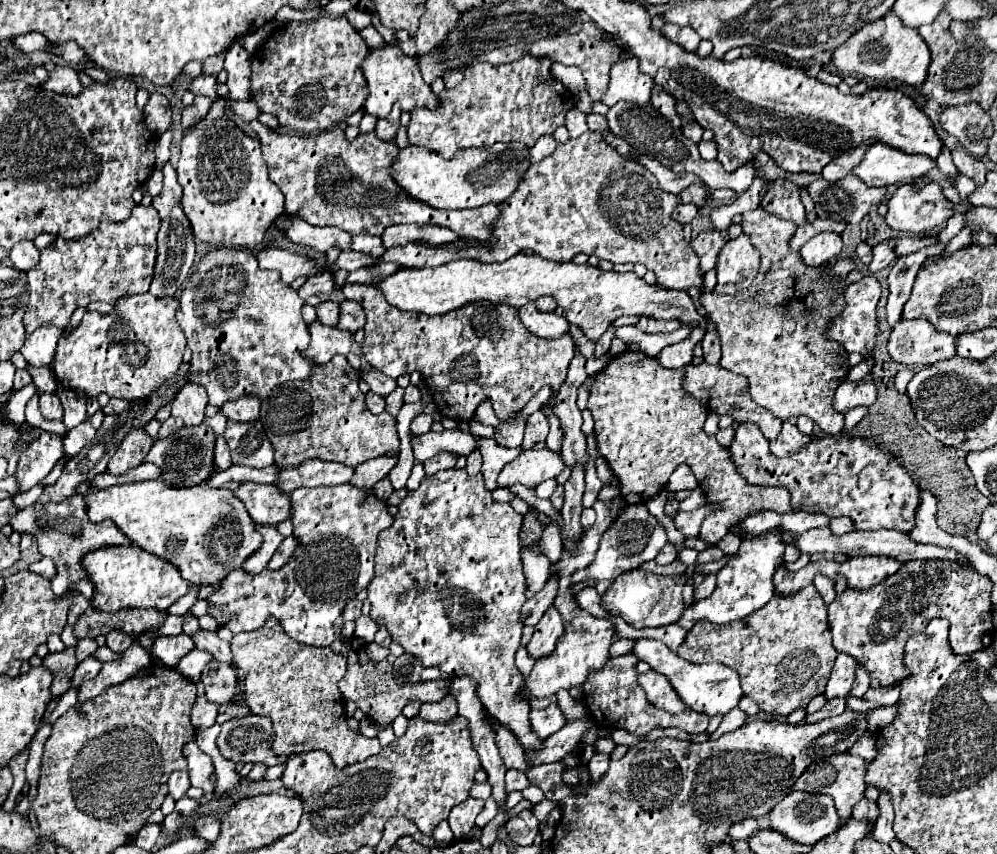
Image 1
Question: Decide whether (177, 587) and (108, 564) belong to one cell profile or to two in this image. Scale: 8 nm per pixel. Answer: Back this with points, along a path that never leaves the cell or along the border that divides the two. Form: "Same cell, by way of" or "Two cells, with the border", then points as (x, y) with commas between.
Same cell, by way of (142, 584)

